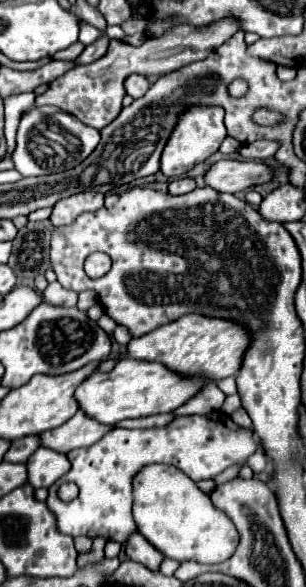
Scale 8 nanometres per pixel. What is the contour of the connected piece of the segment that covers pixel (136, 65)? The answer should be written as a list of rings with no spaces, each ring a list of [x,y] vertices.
[[[225,19],[215,23],[213,27],[207,27],[205,31],[193,31],[193,27],[173,27],[169,33],[165,33],[161,39],[147,39],[143,45],[133,47],[123,41],[113,39],[109,43],[107,55],[103,55],[99,61],[89,63],[89,65],[77,65],[57,81],[49,85],[49,89],[43,95],[35,97],[35,103],[31,109],[51,105],[57,107],[65,113],[75,115],[81,123],[93,127],[93,129],[103,129],[109,125],[121,111],[121,99],[125,95],[123,81],[131,73],[143,73],[143,75],[165,75],[173,69],[181,69],[193,61],[205,59],[211,51],[215,51],[229,35],[239,31],[237,23],[233,19]]]

